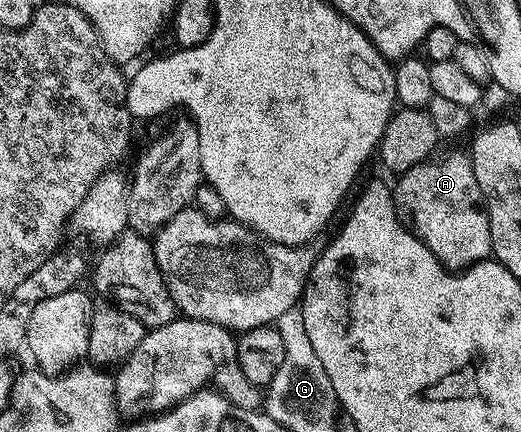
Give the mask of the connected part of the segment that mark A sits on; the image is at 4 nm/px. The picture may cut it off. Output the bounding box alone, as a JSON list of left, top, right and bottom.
[394,151,492,270]

